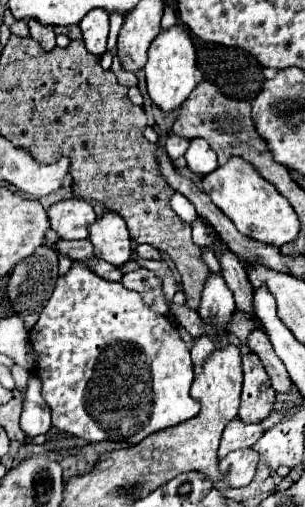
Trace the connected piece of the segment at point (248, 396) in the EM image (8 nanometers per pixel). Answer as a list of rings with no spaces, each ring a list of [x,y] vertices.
[[[255,353],[243,355],[243,393],[241,393],[241,407],[239,419],[243,423],[263,423],[275,405],[275,389],[265,373],[263,363]]]

